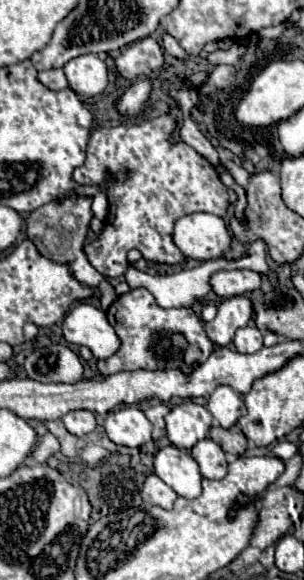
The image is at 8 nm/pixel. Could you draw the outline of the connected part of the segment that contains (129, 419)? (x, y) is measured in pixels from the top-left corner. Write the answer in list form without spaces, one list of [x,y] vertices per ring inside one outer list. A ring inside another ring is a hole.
[[[136,405],[110,411],[104,421],[104,429],[116,445],[140,447],[152,441],[152,423]]]

